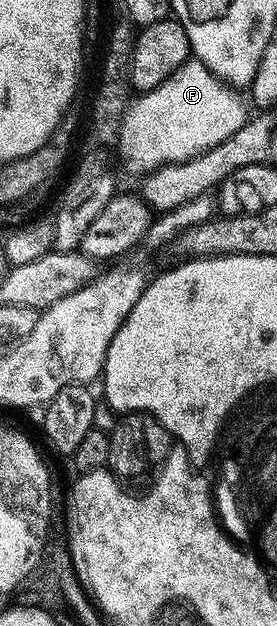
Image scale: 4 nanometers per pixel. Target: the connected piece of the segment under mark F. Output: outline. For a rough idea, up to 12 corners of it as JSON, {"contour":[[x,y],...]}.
{"contour":[[199,60],[125,108],[116,143],[144,176],[247,123]]}

